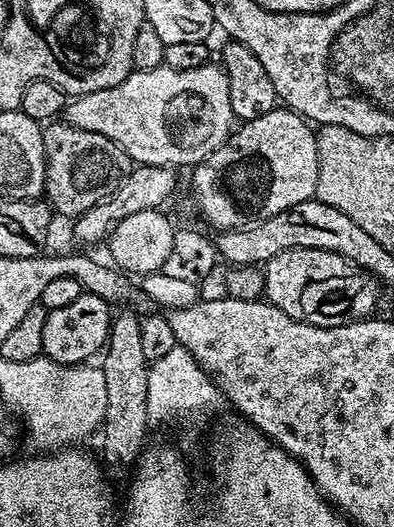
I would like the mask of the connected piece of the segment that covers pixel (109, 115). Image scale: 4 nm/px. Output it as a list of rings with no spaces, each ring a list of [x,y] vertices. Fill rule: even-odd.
[[[218,63],[201,65],[200,67],[196,67],[196,71],[172,71],[165,67],[131,71],[123,81],[116,83],[116,87],[108,87],[104,91],[92,91],[91,93],[83,93],[75,96],[64,110],[65,124],[76,127],[77,129],[83,129],[84,131],[96,131],[100,135],[112,139],[130,156],[131,162],[139,165],[169,165],[171,167],[179,167],[178,165],[193,167],[199,165],[204,158],[212,155],[212,151],[216,151],[226,142],[226,138],[232,132],[230,121],[233,122],[234,120],[235,115],[232,111],[232,103],[228,103],[228,79],[226,78],[226,73],[222,70],[221,64]]]

